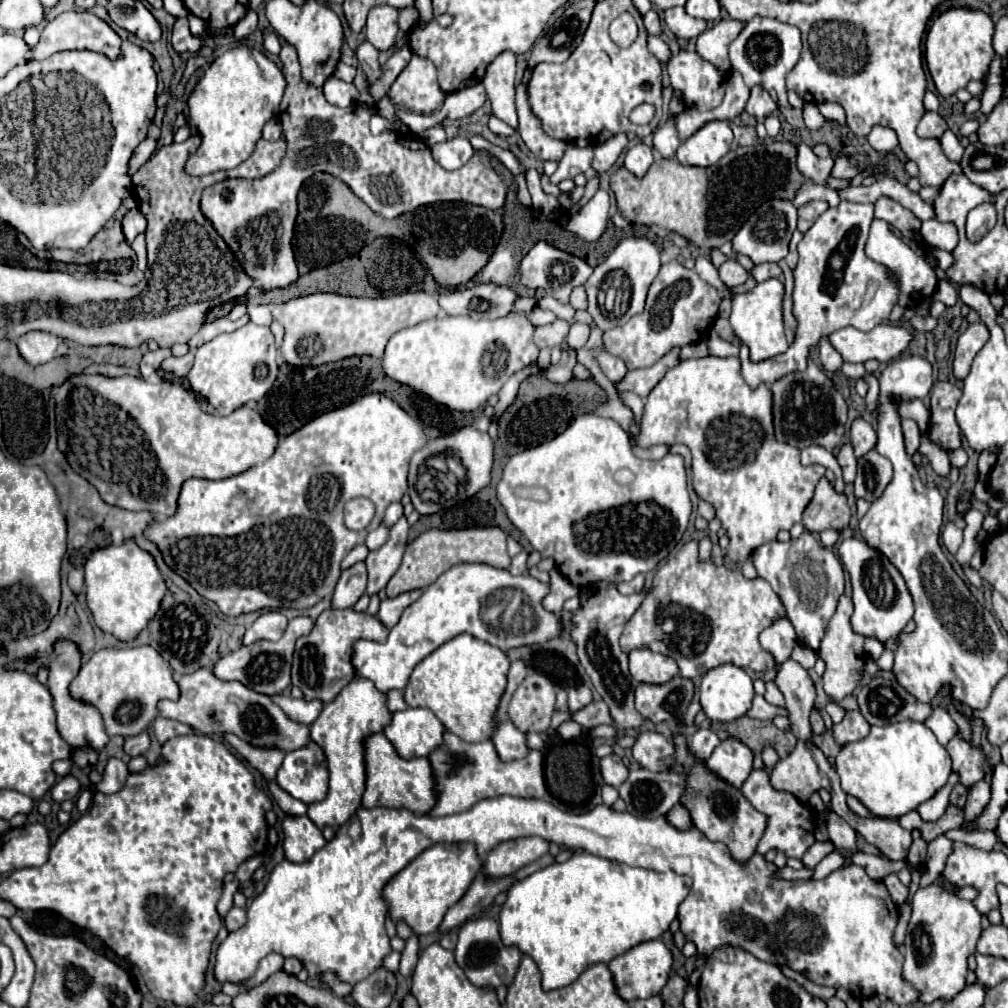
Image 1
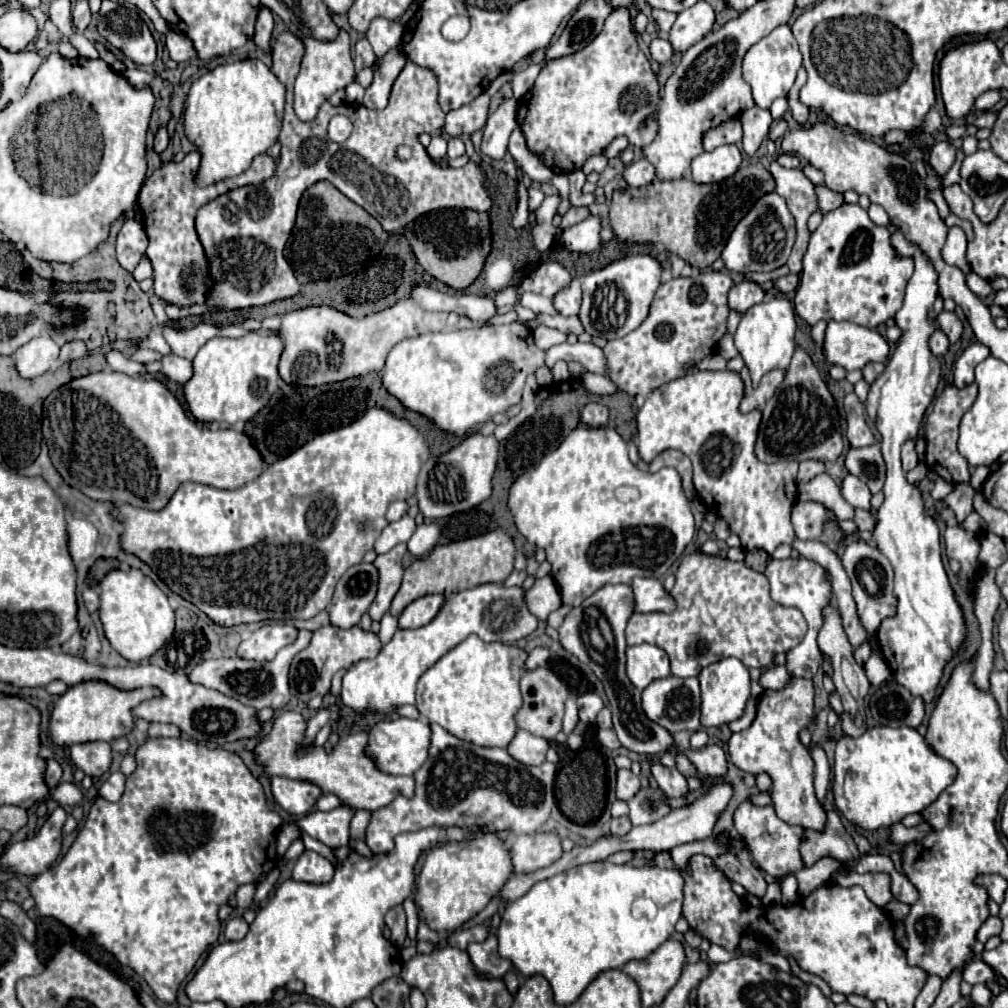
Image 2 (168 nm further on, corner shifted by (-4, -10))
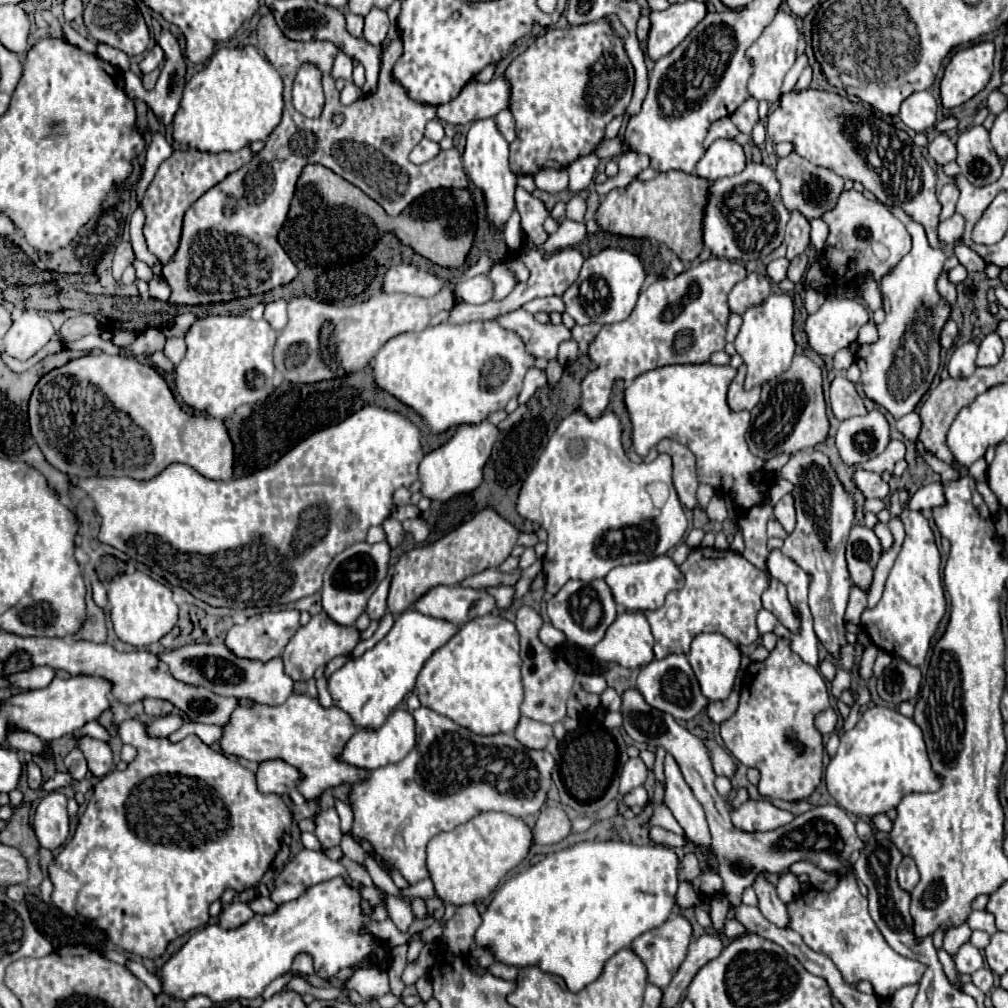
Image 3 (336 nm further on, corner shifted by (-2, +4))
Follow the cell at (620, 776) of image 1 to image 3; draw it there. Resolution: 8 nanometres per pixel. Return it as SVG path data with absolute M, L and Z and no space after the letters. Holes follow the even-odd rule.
M630 758L620 776L620 798L626 796L636 786L642 786L646 776L648 776L648 768L642 762L642 758Z

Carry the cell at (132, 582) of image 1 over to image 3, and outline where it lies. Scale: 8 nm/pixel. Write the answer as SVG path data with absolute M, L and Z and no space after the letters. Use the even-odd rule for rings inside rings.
M144 572L116 576L108 586L108 600L112 604L112 624L116 636L136 648L158 642L178 622L178 606L172 600L171 588Z

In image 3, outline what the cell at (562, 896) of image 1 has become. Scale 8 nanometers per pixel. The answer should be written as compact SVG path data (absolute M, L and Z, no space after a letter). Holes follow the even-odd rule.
M584 840L558 852L546 854L540 862L508 878L494 894L482 924L474 934L474 946L486 948L504 964L526 968L536 966L544 972L562 976L572 992L580 992L594 982L608 958L628 948L636 936L662 926L676 902L678 856L666 846Z

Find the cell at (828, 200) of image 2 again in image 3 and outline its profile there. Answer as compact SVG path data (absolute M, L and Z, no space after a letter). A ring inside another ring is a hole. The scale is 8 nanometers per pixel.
M792 152L784 158L778 158L776 178L780 182L780 196L782 196L782 202L784 202L786 210L790 214L800 212L808 220L820 218L822 212L828 212L830 208L834 208L840 192L844 190L844 180L838 174L830 172L828 168L814 166L808 160L802 160L796 152Z

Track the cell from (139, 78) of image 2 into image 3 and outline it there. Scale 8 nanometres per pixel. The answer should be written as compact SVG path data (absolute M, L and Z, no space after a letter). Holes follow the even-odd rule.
M156 44L156 46L154 46L150 52L148 52L148 56L146 56L146 58L140 62L140 70L142 70L144 74L146 74L146 72L152 72L152 70L154 70L154 68L158 68L163 61L164 52L162 48Z

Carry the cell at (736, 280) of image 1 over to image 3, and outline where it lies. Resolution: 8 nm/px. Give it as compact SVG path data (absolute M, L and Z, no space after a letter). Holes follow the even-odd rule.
M750 272L742 282L738 282L730 296L730 310L736 314L744 314L746 308L754 306L754 304L762 304L762 300L766 300L766 296L770 294L770 280L762 274Z

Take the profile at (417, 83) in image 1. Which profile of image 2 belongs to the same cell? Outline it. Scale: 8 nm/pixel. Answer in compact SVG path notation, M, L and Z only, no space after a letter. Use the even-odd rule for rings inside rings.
M290 32L280 34L272 46L272 70L286 86L286 114L278 138L282 144L278 174L260 186L230 190L198 210L196 230L214 276L214 288L208 296L210 306L236 310L264 306L298 294L300 284L282 252L294 228L300 196L318 180L332 182L344 196L374 216L386 232L404 228L414 218L440 208L468 208L476 212L490 212L492 208L488 176L480 164L468 162L464 168L442 168L434 164L418 142L418 134L432 134L444 126L444 112L436 102L436 74L432 70L408 62L394 82L390 104L384 110L324 104L312 122L300 122L294 114L292 97L302 54L302 42ZM334 114L348 116L354 126L350 138L342 144L328 138L328 122ZM402 144L412 148L408 160L396 158L396 148Z

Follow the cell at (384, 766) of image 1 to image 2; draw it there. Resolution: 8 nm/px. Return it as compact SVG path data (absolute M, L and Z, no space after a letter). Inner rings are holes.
M282 712L274 720L274 728L270 734L262 736L260 744L256 746L256 756L262 764L266 764L268 776L286 776L286 778L298 778L298 780L310 780L322 788L322 792L332 792L340 798L342 804L352 806L356 810L380 810L388 806L396 796L412 796L414 782L412 776L390 776L382 770L376 770L376 762L364 754L364 746L368 746L368 734L364 730L350 732L340 738L336 750L332 754L326 754L324 748L308 748L304 754L296 754L296 746L302 742L306 730L306 722L298 712Z

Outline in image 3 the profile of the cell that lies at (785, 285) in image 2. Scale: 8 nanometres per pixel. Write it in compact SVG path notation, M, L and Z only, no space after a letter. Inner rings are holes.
M802 252L800 256L796 256L796 258L790 262L788 274L790 274L790 278L792 278L794 282L798 282L798 280L804 276L806 268L808 268L808 252Z

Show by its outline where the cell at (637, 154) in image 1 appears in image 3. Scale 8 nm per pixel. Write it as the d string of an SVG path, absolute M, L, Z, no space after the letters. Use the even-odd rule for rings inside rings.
M624 152L618 158L618 174L602 184L596 184L595 189L599 196L606 196L610 190L614 188L626 188L632 180L636 180L636 176L650 166L650 158L644 154L636 154L636 152Z

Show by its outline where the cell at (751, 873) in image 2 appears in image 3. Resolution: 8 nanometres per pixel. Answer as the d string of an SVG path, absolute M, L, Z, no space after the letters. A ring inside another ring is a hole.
M758 876L754 882L754 890L758 894L758 900L760 900L758 908L764 914L764 918L780 928L786 928L790 918L786 912L786 904L776 894L776 888L772 884L768 884L764 876Z

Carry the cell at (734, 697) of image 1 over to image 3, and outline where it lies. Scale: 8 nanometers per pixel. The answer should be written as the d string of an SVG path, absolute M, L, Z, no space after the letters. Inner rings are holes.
M710 632L710 634L698 634L692 644L690 644L690 652L686 654L698 682L700 682L700 688L702 688L702 694L710 700L710 702L716 702L716 700L726 700L726 696L732 692L732 684L734 684L734 678L738 674L738 668L740 668L740 652L738 648L722 634L716 634L716 632Z

